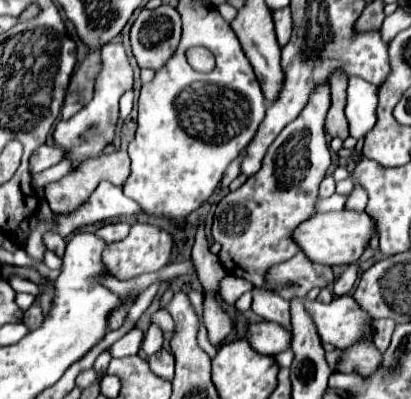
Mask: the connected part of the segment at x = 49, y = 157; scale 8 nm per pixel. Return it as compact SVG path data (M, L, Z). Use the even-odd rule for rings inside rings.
M41 145L33 151L33 155L29 157L29 171L31 173L39 173L51 165L57 165L61 161L61 151L53 145Z

